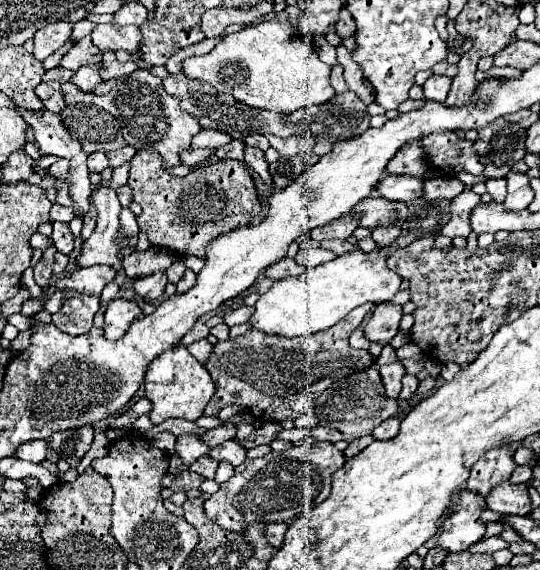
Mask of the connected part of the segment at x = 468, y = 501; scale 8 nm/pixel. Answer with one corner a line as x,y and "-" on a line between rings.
463,489
459,493
457,509
441,527
437,545
451,553
457,553
477,543
485,535
485,523
479,517
483,507
485,507
485,497
471,495
471,491

